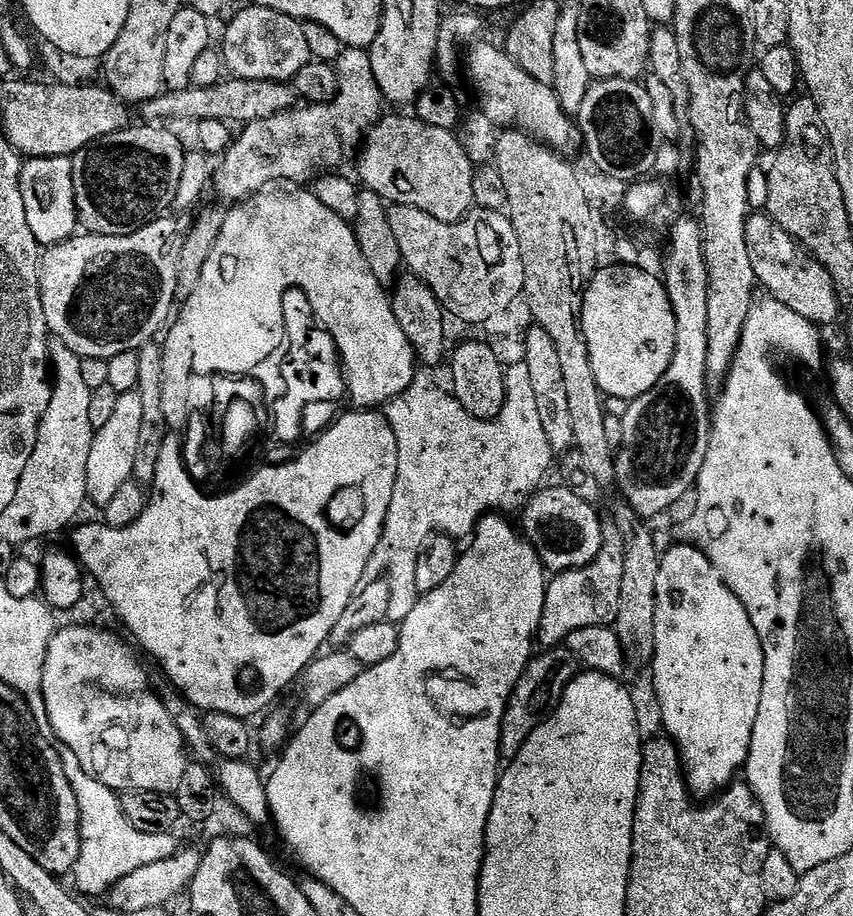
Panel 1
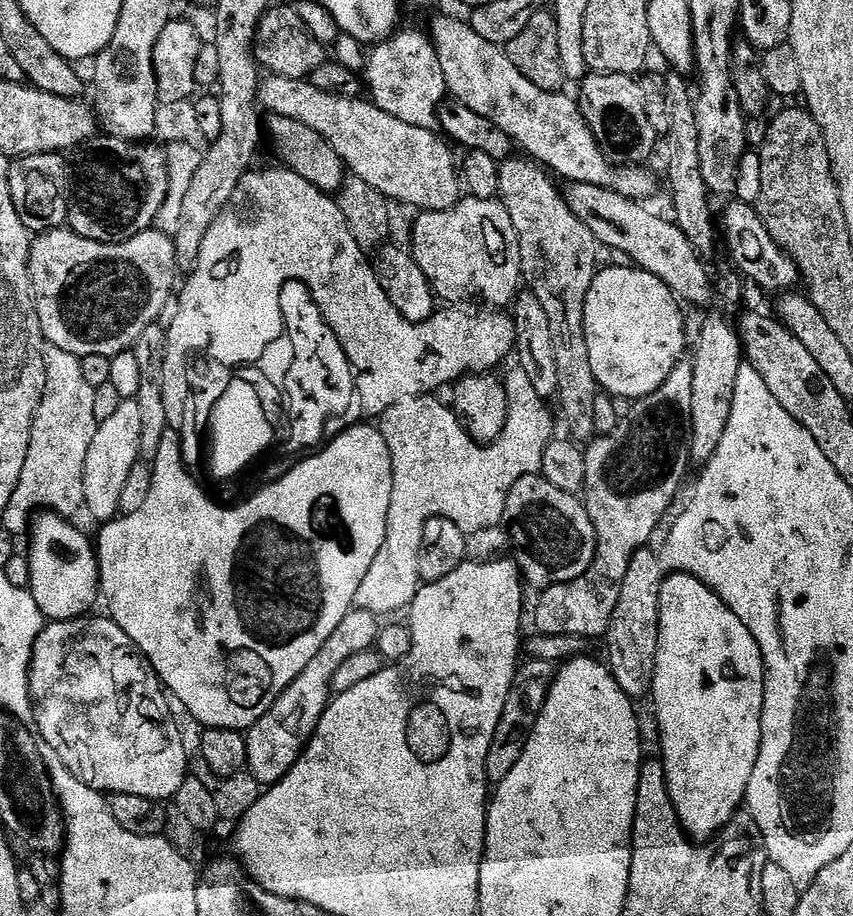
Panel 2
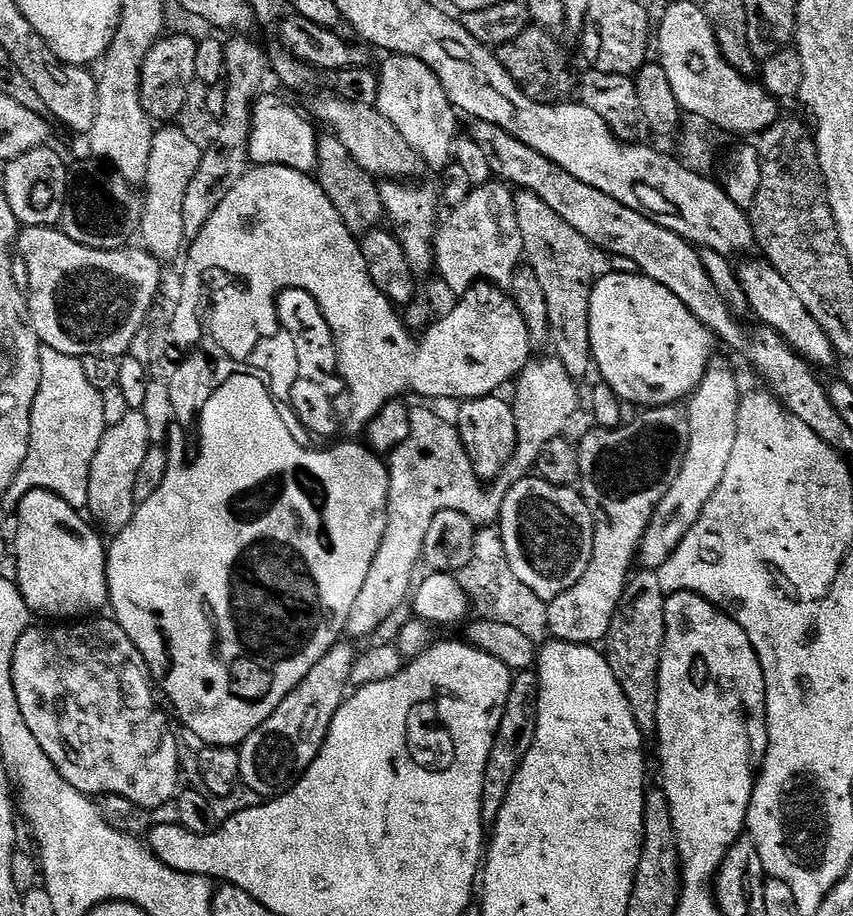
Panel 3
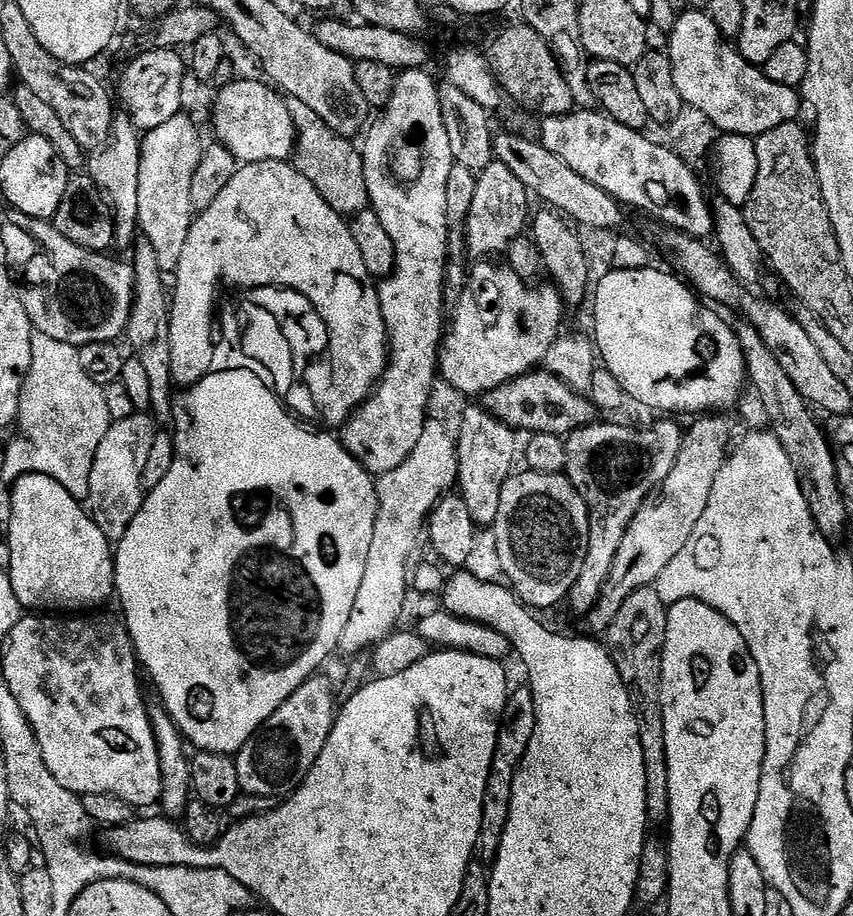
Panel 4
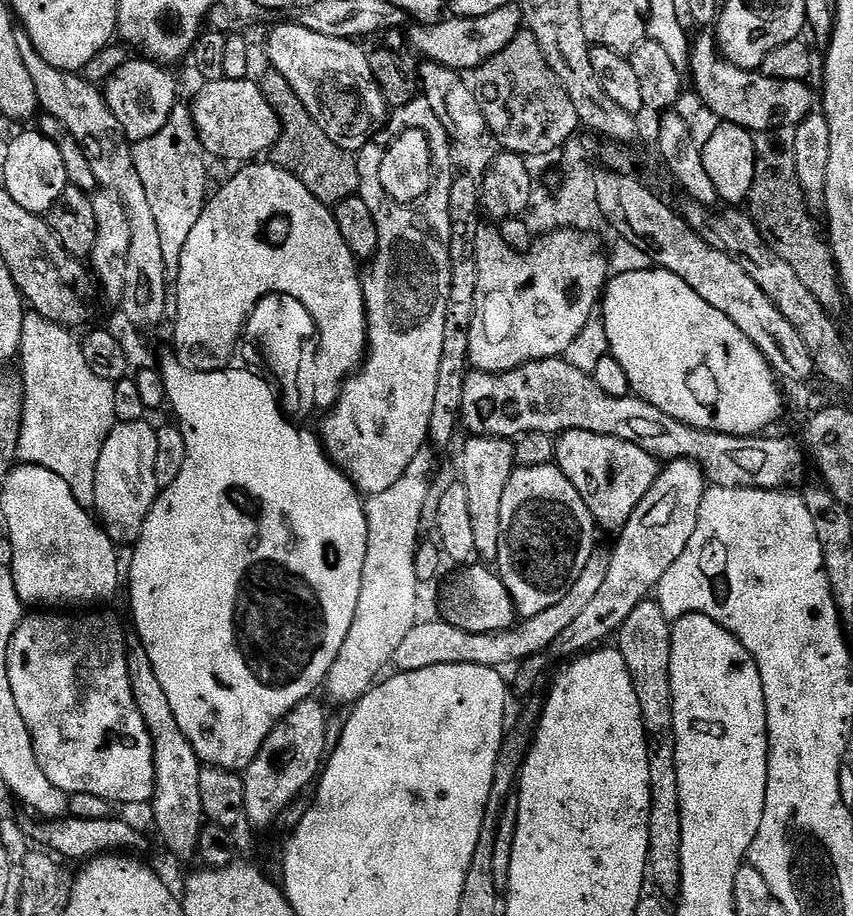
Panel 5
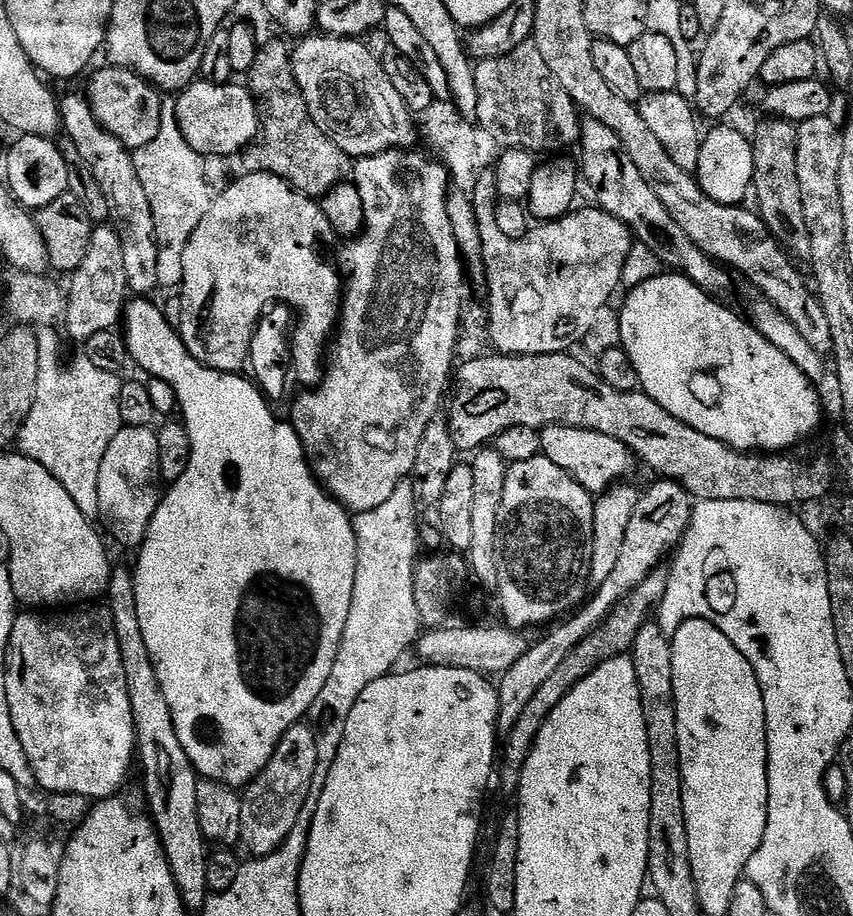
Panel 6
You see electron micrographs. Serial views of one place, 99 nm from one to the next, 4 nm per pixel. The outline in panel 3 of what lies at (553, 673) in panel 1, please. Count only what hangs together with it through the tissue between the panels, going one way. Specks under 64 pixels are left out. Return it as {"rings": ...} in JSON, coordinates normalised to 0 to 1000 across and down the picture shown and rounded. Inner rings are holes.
{"rings":[[[620,731],[601,737],[598,762],[593,762],[593,775],[581,798],[579,814],[574,814],[574,828],[570,828],[570,845],[565,854],[565,893],[569,901],[576,902],[581,898],[584,884],[589,884],[589,876],[593,876],[598,854],[603,854],[603,845],[607,845],[626,810],[632,761],[633,739],[627,733]]]}

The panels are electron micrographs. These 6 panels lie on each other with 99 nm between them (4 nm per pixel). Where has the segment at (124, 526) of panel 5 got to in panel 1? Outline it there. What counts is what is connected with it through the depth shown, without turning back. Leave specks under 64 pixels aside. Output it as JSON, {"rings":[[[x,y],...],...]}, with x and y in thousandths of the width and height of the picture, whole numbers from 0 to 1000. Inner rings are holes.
{"rings":[[[158,427],[143,429],[138,434],[138,443],[134,443],[134,452],[124,461],[124,465],[111,468],[106,487],[106,504],[101,504],[101,531],[103,546],[121,552],[134,544],[140,533],[155,523],[157,499],[162,491],[162,477],[166,466],[166,434]]]}

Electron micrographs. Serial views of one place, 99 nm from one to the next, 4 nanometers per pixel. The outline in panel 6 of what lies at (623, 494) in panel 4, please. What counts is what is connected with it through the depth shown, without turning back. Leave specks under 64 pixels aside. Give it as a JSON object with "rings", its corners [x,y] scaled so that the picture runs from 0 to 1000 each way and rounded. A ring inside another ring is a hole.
{"rings":[[[646,463],[633,472],[633,492],[640,501],[649,504],[649,509],[664,513],[664,517],[672,520],[688,537],[695,539],[707,539],[723,526],[736,522],[743,503],[743,495],[715,474],[701,474],[696,469],[658,463]]]}

